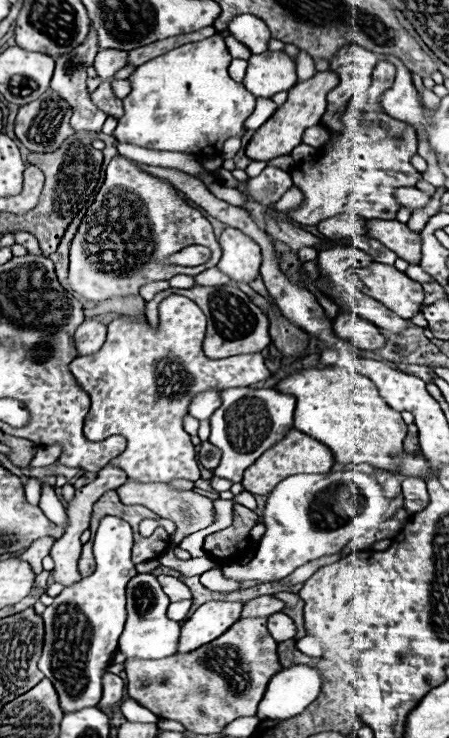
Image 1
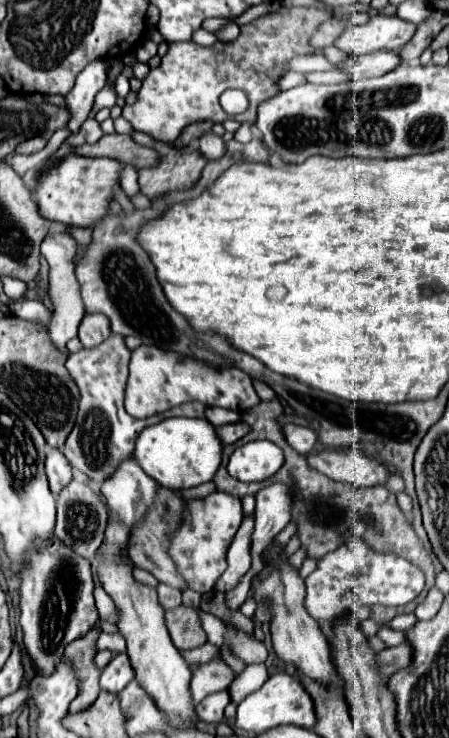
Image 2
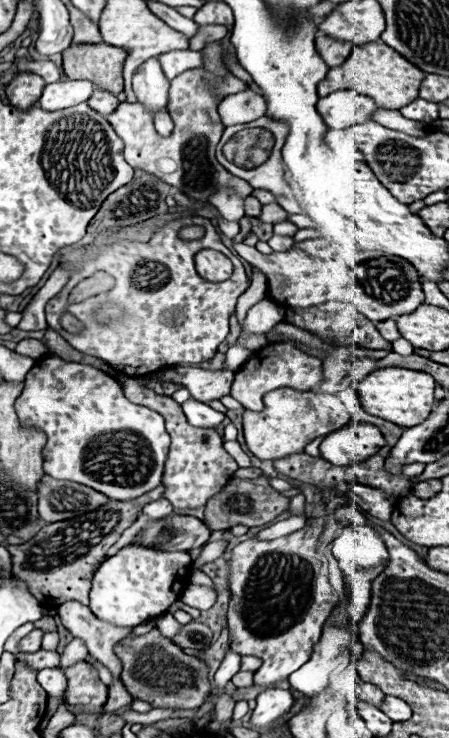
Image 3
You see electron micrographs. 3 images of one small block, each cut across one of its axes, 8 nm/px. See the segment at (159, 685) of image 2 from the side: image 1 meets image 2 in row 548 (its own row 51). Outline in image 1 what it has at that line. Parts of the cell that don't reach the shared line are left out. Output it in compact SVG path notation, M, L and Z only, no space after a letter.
M100 50L94 60L94 68L102 80L112 78L126 64L128 64L128 52L124 50Z

